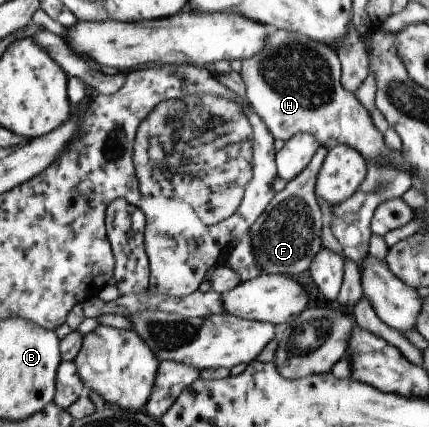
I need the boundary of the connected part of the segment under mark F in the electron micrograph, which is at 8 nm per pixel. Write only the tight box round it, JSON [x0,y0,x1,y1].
[250,146,328,278]

